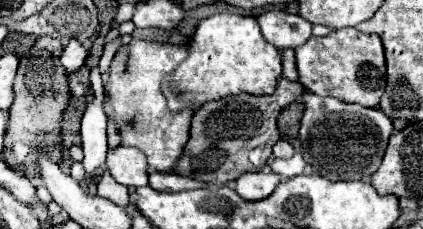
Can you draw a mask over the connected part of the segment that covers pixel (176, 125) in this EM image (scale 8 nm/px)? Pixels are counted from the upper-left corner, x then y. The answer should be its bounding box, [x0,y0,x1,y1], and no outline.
[106,40,192,172]

